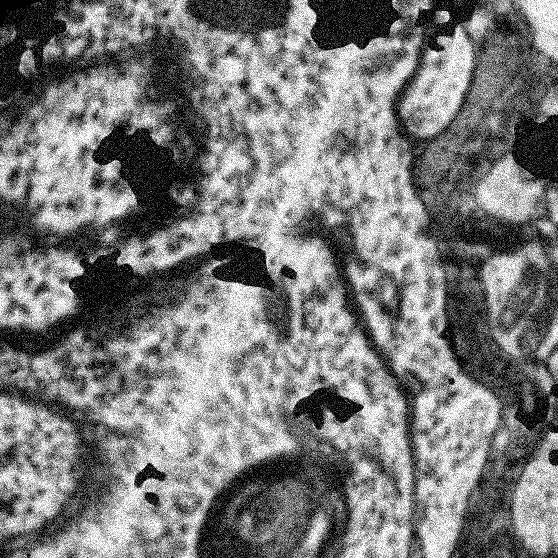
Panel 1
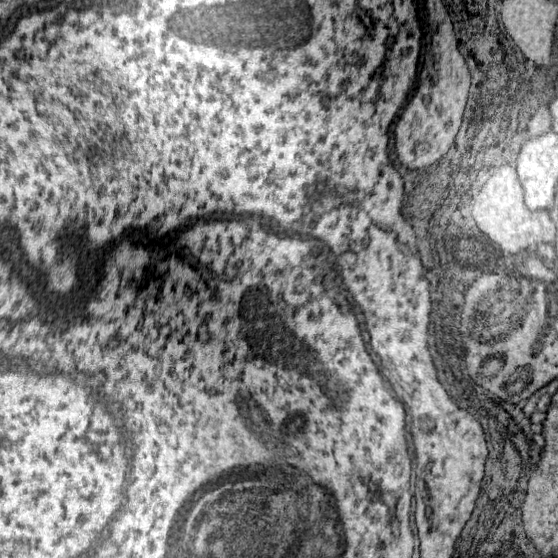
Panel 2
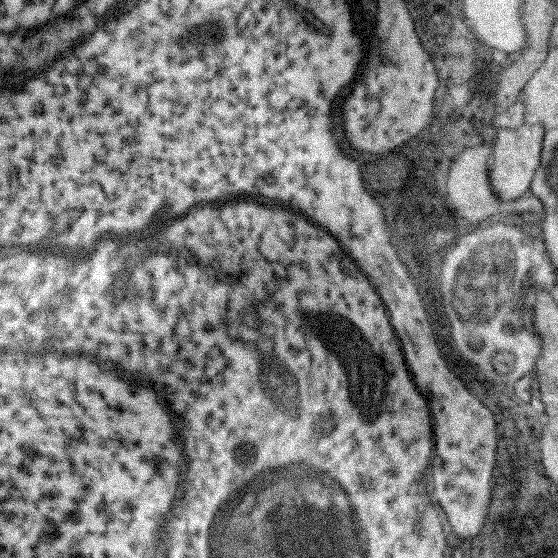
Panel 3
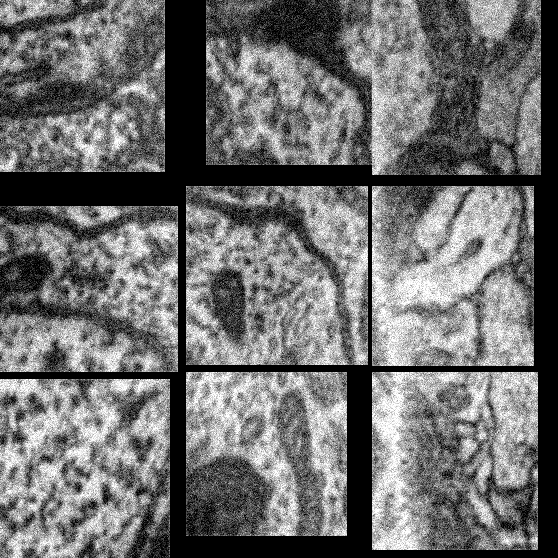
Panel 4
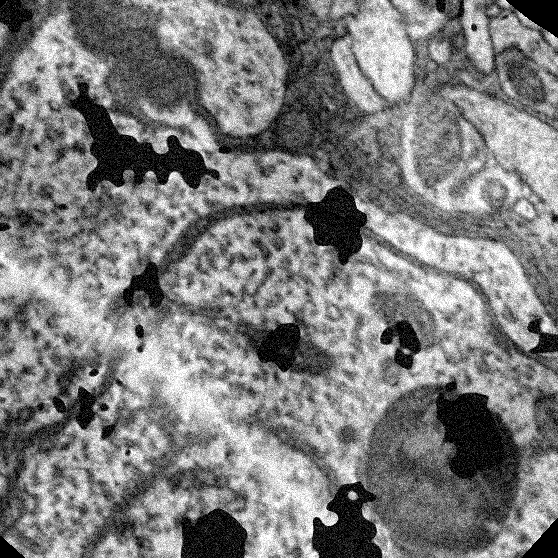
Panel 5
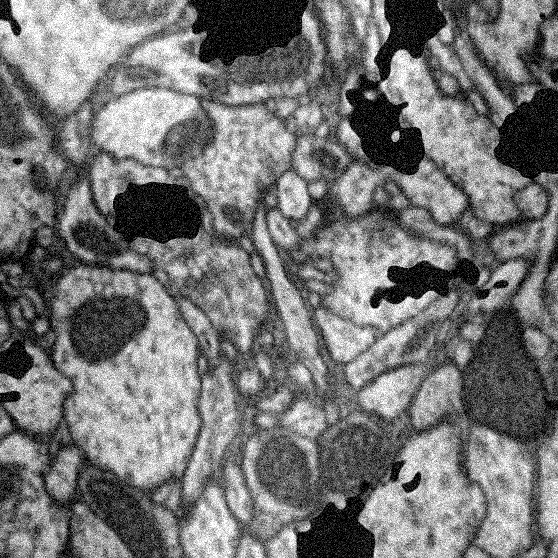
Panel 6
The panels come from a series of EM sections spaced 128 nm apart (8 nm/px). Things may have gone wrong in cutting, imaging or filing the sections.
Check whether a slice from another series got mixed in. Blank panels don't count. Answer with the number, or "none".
6

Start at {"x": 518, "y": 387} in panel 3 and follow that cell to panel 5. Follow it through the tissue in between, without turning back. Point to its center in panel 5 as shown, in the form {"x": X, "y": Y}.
{"x": 523, "y": 207}

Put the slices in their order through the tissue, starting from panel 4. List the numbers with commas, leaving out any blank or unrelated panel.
4, 5, 3, 2, 1

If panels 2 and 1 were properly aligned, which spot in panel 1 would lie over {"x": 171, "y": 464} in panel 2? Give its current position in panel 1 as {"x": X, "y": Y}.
{"x": 189, "y": 450}

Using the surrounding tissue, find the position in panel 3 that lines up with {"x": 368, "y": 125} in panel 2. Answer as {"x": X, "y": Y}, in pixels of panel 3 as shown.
{"x": 326, "y": 100}

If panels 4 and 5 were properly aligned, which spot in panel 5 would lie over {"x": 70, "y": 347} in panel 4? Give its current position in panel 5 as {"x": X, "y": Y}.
{"x": 178, "y": 460}

